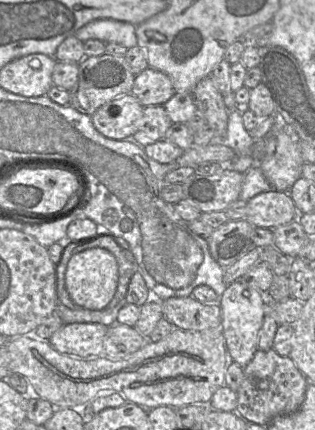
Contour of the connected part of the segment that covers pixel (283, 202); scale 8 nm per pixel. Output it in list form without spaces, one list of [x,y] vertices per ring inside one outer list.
[[[270,189],[247,201],[246,218],[254,227],[277,228],[297,220],[299,212],[289,192]]]

